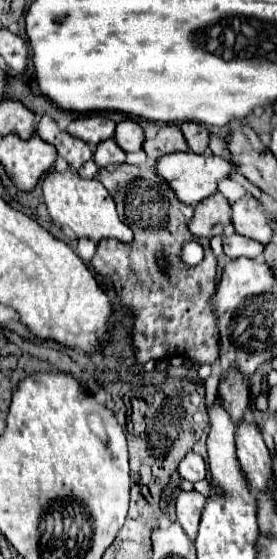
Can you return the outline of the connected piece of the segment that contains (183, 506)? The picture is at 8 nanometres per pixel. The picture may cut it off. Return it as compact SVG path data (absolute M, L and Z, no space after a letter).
M181 491L175 499L177 521L181 523L181 527L189 535L189 539L195 539L195 535L197 535L197 525L199 525L203 505L205 505L205 499L197 491Z

